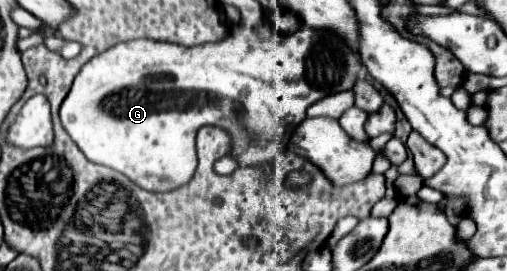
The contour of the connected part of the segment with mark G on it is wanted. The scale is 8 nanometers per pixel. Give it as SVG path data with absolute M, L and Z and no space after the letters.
M236 25L224 41L198 47L134 39L114 45L112 49L92 57L82 67L60 107L60 121L78 149L92 163L100 163L124 173L142 189L170 191L188 183L194 175L199 125L224 127L230 131L234 147L232 157L236 157L242 167L262 165L264 161L270 161L270 157L262 161L254 159L252 163L254 147L244 143L240 129L246 129L258 141L284 141L286 129L300 125L306 117L306 109L316 103L316 99L324 99L324 95L332 95L336 91L352 89L358 81L360 69L362 61L356 47L330 29L320 31L304 27L276 41L260 39L260 35L254 31Z

